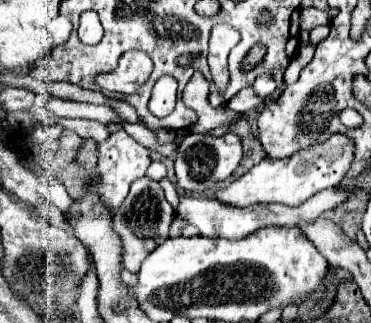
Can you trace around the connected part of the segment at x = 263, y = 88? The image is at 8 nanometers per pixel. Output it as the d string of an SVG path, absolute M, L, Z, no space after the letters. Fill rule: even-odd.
M263 74L259 75L256 81L253 83L253 87L256 94L261 100L264 100L267 96L272 94L276 89L276 84L271 75Z

